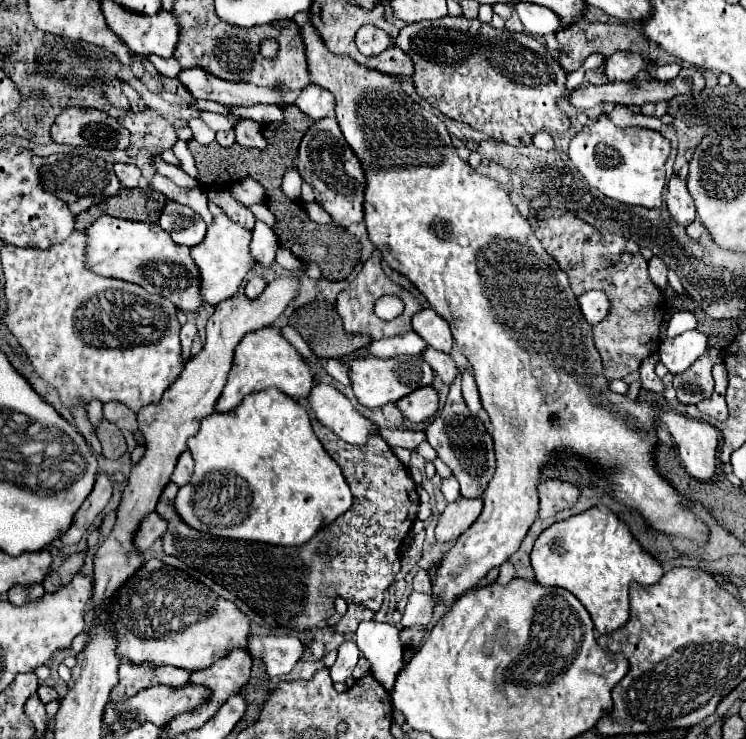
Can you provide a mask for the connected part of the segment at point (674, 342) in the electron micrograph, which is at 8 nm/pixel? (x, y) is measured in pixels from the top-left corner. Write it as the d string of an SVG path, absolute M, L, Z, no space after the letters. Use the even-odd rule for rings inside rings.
M686 331L660 345L660 361L672 375L686 371L708 349L706 335L700 331Z

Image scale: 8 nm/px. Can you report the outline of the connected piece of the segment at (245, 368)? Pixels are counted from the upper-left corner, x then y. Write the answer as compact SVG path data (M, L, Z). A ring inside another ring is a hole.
M264 327L264 329L248 333L238 343L236 353L234 353L234 363L232 363L232 369L228 373L226 387L216 403L216 411L218 413L236 411L246 395L268 389L268 387L276 387L282 393L286 393L288 397L300 399L300 397L306 397L310 393L312 381L314 379L312 379L308 367L302 363L298 351L280 335L280 329Z

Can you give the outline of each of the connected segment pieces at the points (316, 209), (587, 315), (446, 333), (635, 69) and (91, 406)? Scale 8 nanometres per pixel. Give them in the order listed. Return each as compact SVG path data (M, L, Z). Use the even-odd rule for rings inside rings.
M300 201L302 205L304 205L304 209L306 209L306 213L308 213L308 217L312 219L312 221L316 221L316 223L330 223L330 215L326 215L326 211L318 205L318 203L306 203L306 201Z
M586 291L578 297L578 305L580 305L580 311L584 313L584 319L590 325L594 325L606 317L610 301L602 291Z
M424 309L412 317L412 329L434 349L448 353L452 349L452 333L448 323L432 309Z
M618 51L610 57L606 57L604 61L604 75L610 83L616 81L632 81L648 63L644 63L644 59L636 53L628 53L628 51Z
M92 401L86 405L86 415L88 415L88 421L94 429L94 433L98 431L98 423L102 421L102 403L100 401Z

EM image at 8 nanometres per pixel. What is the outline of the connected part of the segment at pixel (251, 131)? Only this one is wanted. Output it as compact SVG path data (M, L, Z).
M240 119L234 125L234 133L236 133L236 143L240 143L242 147L258 147L258 149L268 149L268 143L262 135L262 125L250 119Z

